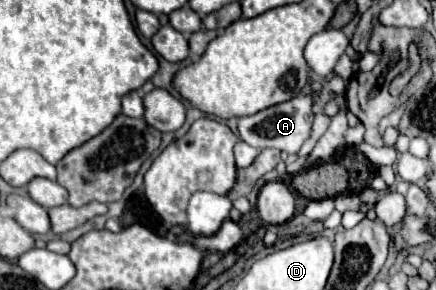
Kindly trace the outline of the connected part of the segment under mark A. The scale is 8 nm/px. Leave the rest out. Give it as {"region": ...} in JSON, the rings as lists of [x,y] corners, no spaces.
{"region":[[[296,96],[294,100],[270,106],[258,114],[238,118],[238,132],[244,142],[256,148],[278,148],[286,152],[298,152],[312,128],[312,104],[310,96]]]}

